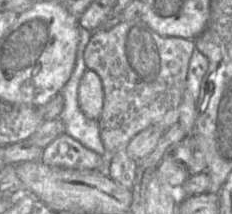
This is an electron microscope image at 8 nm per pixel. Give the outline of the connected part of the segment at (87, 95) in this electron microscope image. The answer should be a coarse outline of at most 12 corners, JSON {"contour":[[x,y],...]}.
{"contour":[[88,68],[79,83],[78,103],[87,118],[99,120],[104,89]]}

